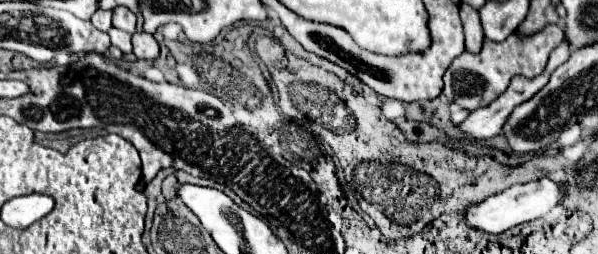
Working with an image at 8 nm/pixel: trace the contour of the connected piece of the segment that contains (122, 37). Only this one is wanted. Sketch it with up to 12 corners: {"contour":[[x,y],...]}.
{"contour":[[111,28],[111,44],[131,52],[131,34]]}

